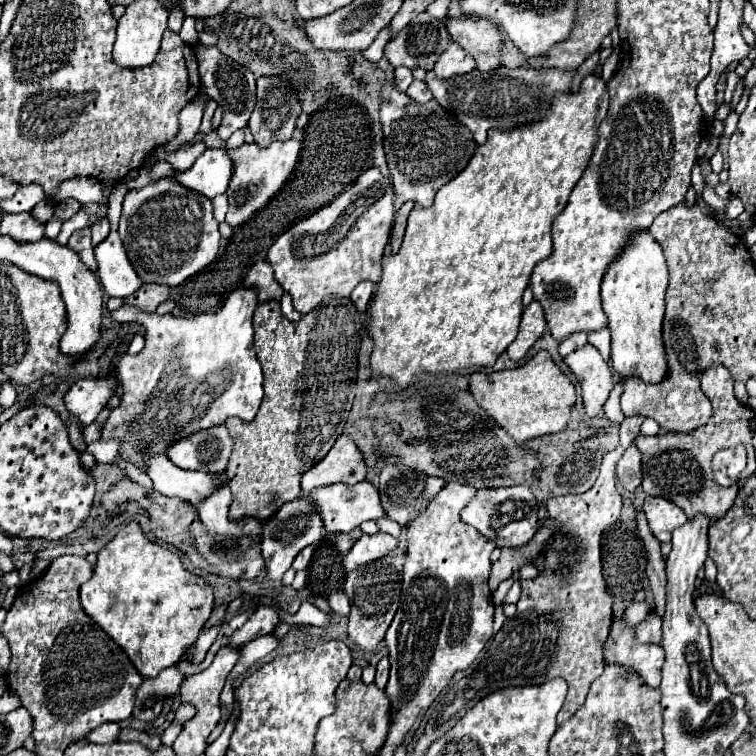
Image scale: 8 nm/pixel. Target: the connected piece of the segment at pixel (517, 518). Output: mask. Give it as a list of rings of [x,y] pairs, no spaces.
[[[526,485],[506,489],[480,489],[462,511],[462,521],[476,527],[484,537],[492,539],[496,547],[520,547],[528,543],[536,533],[538,503]]]

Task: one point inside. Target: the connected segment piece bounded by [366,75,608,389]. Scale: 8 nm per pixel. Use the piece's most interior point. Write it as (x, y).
(450, 300)

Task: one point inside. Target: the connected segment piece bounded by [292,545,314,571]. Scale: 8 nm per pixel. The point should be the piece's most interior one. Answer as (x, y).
(303, 558)

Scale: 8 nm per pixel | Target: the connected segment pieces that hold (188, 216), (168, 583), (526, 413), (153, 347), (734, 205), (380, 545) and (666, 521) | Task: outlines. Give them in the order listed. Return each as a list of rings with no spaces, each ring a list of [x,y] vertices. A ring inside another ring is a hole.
[[[172,177],[160,179],[140,191],[126,193],[120,217],[120,237],[138,277],[144,283],[164,283],[170,287],[184,283],[210,265],[216,259],[220,245],[212,201],[178,185]]]
[[[130,521],[102,551],[98,551],[94,575],[80,587],[80,605],[84,613],[124,649],[144,677],[156,677],[162,669],[182,659],[184,651],[196,643],[200,629],[210,617],[212,601],[212,587],[202,577],[186,571],[176,553],[150,541],[138,521]]]
[[[538,351],[532,359],[516,369],[504,369],[496,373],[472,373],[470,393],[476,403],[516,441],[524,443],[548,433],[558,433],[566,429],[574,403],[576,389],[574,383],[554,365],[546,351]]]
[[[240,287],[228,295],[218,313],[202,313],[194,319],[180,319],[172,317],[170,313],[160,317],[132,305],[122,305],[120,309],[116,309],[114,315],[136,315],[138,323],[142,323],[148,333],[146,345],[140,353],[124,353],[118,359],[116,381],[122,389],[120,405],[110,411],[110,417],[104,423],[98,441],[108,441],[112,437],[124,439],[124,443],[120,445],[120,459],[132,463],[140,473],[146,473],[146,457],[150,453],[166,453],[168,447],[174,445],[178,439],[184,439],[206,427],[222,425],[232,415],[244,421],[252,421],[264,397],[262,367],[252,345],[252,313],[256,305],[256,291]]]
[[[730,195],[730,197],[728,197],[728,205],[726,205],[726,215],[728,215],[730,219],[736,219],[742,211],[744,211],[742,201],[738,201],[738,197]]]
[[[376,533],[376,535],[362,535],[354,547],[344,555],[342,567],[346,573],[358,569],[358,565],[366,565],[368,561],[378,559],[380,555],[388,555],[394,547],[398,545],[398,539],[386,535],[386,533]]]
[[[646,497],[642,511],[648,519],[654,537],[660,543],[668,543],[672,531],[688,521],[680,507],[676,507],[672,501],[666,501],[662,497]]]

